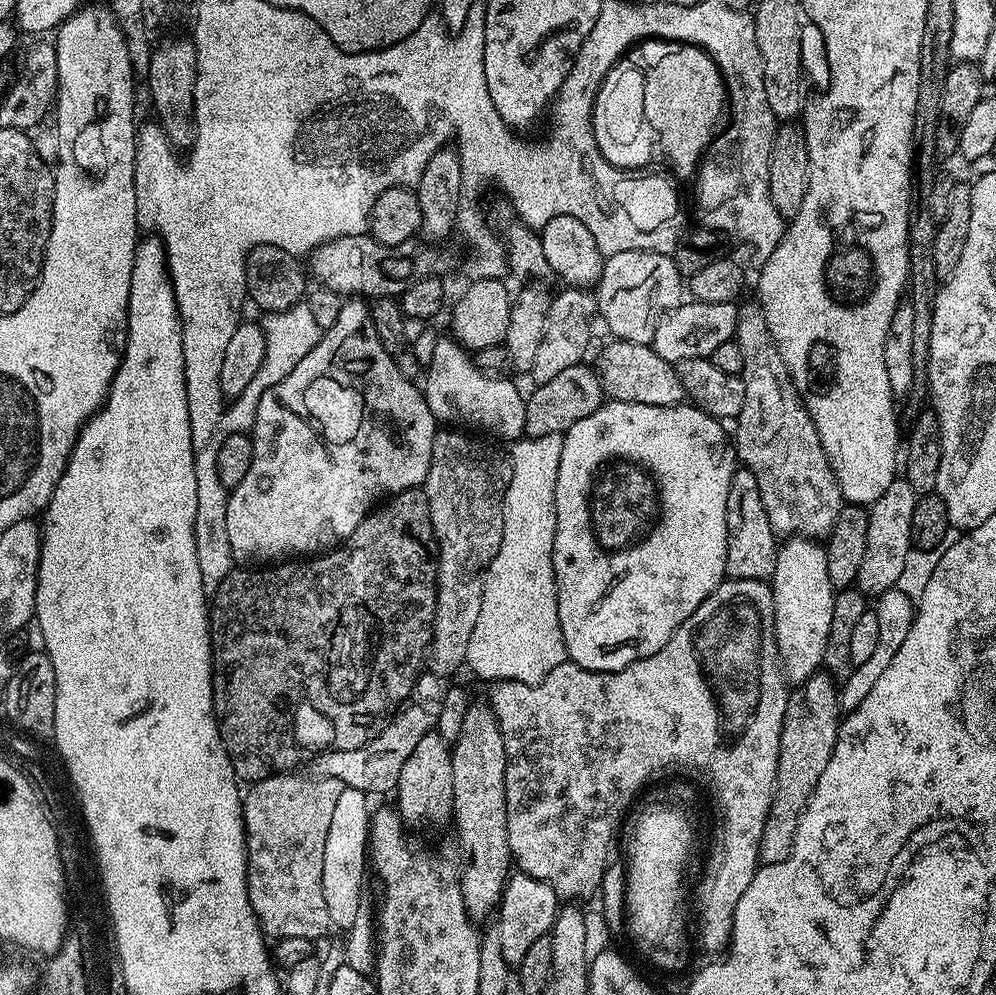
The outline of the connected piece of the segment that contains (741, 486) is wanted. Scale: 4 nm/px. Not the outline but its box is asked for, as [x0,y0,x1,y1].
[725,466,778,581]

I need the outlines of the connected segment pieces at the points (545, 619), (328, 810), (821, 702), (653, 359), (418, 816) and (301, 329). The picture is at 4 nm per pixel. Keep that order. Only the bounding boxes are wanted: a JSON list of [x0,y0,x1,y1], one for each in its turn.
[[466,434,566,684],[242,774,344,941],[758,672,841,866],[598,338,685,406],[394,730,454,824],[217,302,322,438]]

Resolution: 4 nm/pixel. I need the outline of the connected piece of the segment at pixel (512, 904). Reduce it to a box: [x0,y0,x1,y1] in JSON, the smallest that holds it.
[494,871,561,966]

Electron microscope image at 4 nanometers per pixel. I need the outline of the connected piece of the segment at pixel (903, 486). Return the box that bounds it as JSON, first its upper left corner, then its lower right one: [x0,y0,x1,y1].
[855,478,918,598]

